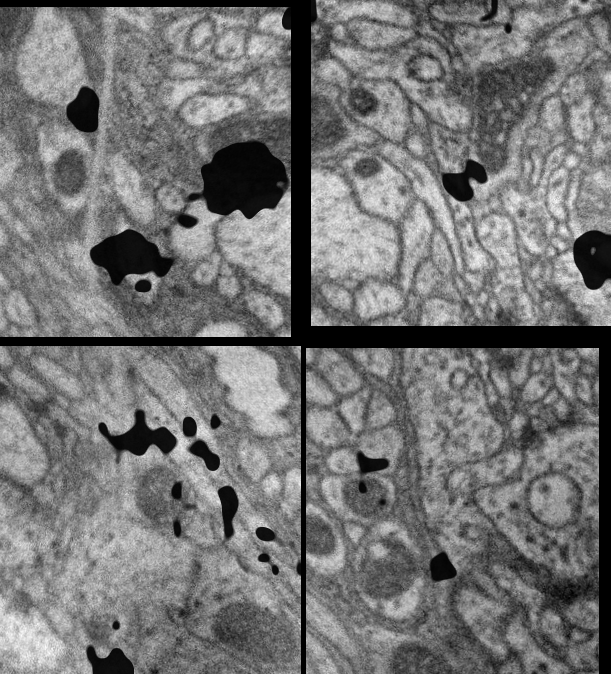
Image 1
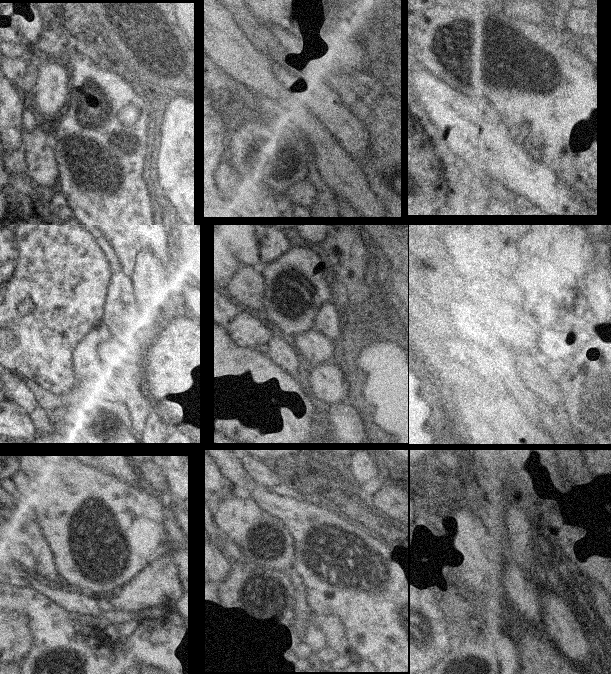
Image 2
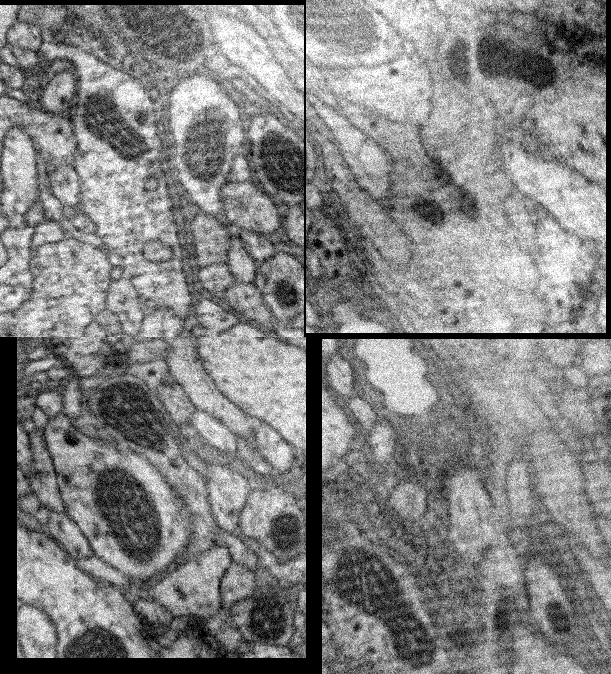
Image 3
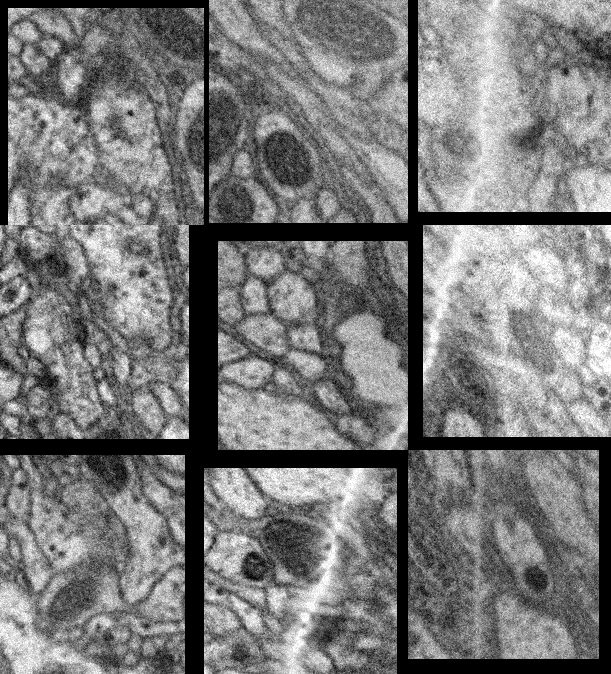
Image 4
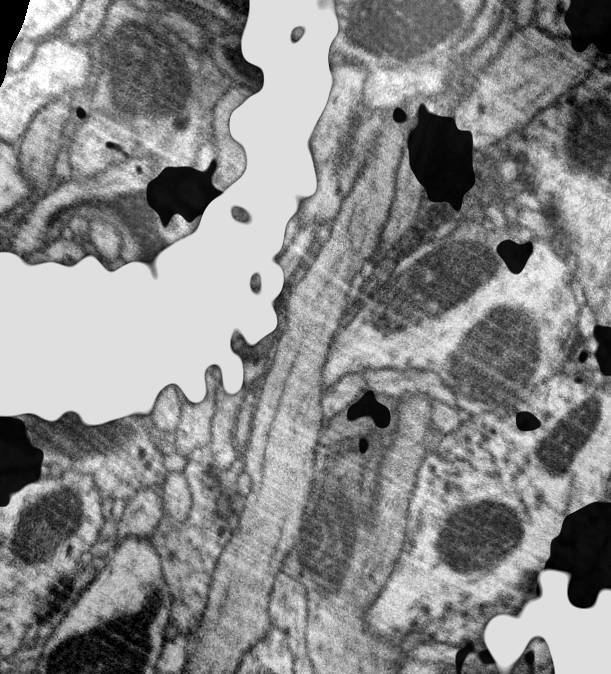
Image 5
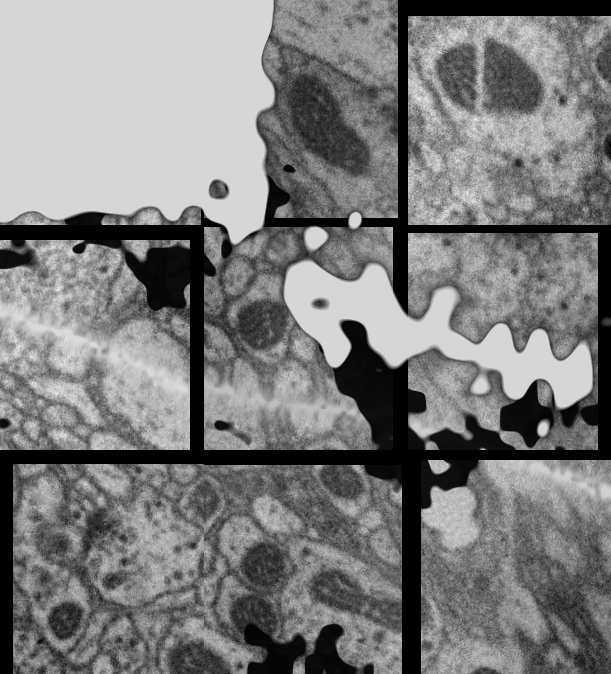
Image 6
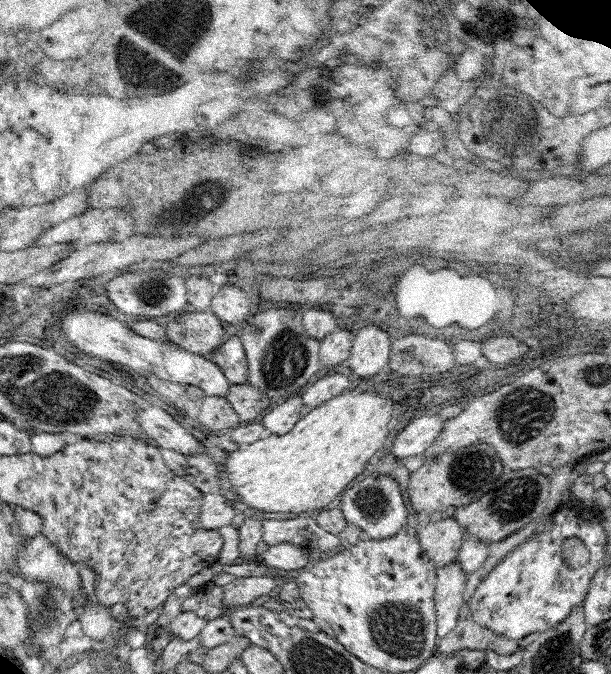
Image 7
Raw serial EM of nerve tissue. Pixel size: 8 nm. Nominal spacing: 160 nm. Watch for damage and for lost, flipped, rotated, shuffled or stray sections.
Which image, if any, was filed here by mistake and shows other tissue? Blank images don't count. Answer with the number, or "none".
5

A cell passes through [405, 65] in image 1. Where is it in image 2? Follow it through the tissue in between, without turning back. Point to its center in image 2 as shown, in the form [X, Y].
[159, 585]

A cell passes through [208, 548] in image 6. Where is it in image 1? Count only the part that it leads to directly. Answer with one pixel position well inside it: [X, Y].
[374, 35]

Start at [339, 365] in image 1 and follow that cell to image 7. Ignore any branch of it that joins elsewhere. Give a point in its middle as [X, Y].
[249, 401]

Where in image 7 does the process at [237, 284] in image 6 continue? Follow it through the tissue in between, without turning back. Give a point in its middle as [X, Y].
[231, 358]

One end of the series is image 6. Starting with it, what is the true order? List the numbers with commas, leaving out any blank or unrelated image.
6, 7, 2, 3, 4, 1

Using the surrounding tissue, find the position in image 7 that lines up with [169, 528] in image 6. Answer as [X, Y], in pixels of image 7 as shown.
[381, 574]

